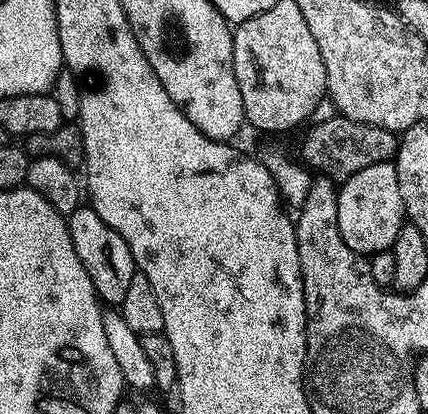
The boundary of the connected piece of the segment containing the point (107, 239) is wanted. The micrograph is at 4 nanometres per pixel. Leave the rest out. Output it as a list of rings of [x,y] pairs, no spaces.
[[[80,206],[66,217],[66,221],[73,250],[77,250],[77,258],[81,258],[81,266],[85,266],[85,274],[89,274],[100,301],[107,306],[125,302],[125,290],[129,290],[129,282],[133,282],[137,271],[125,238],[110,228],[90,206]]]

